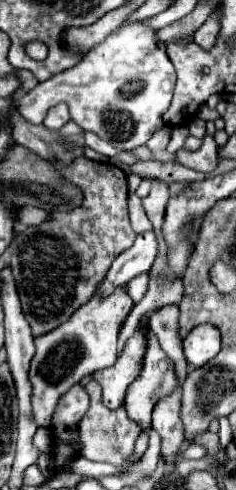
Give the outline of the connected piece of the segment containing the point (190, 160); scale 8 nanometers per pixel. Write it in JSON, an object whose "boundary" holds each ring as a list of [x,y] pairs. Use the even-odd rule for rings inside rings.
{"boundary":[[[205,135],[203,137],[203,145],[199,151],[177,151],[177,159],[181,165],[189,167],[189,169],[195,169],[195,171],[201,171],[201,173],[211,173],[215,171],[215,167],[219,165],[219,151],[217,151],[217,145],[215,145],[214,137]]]}

